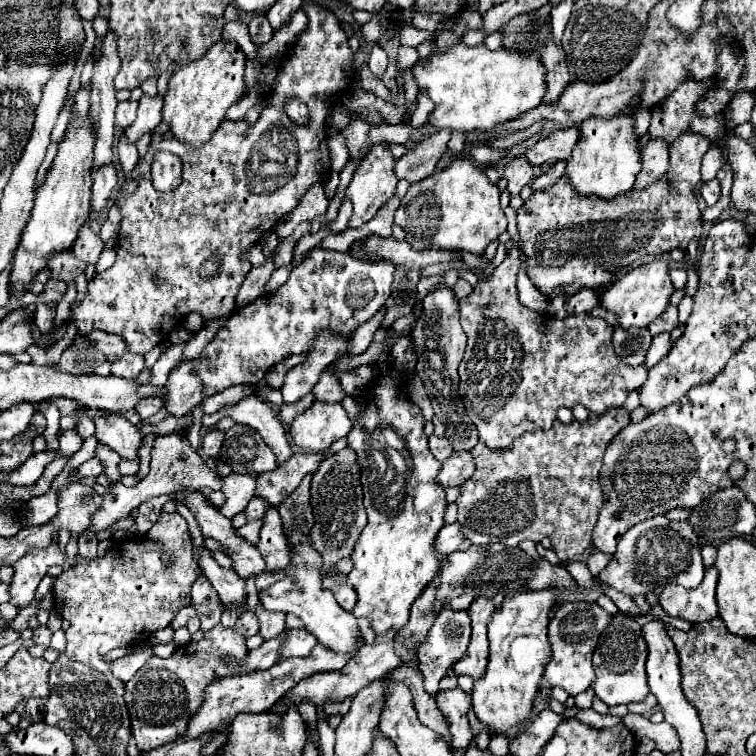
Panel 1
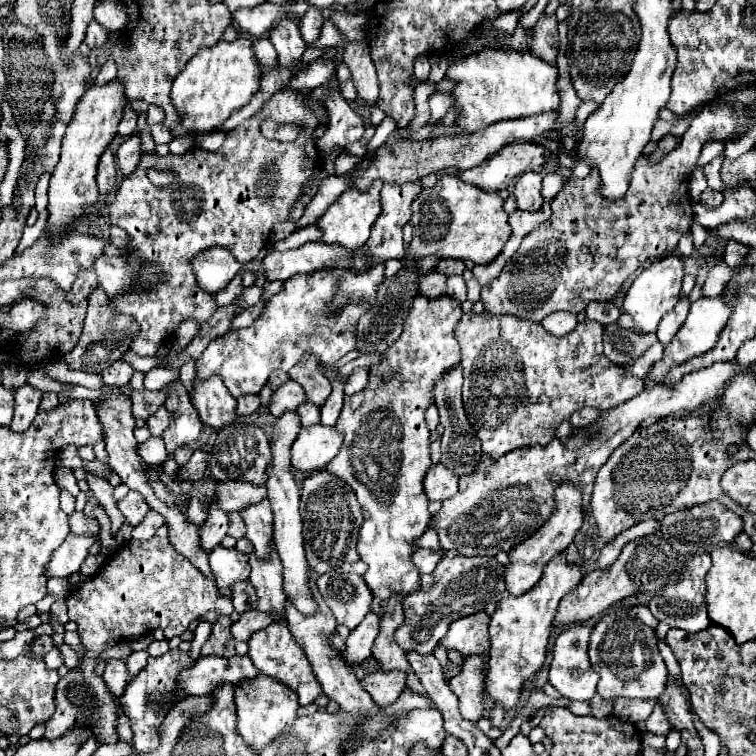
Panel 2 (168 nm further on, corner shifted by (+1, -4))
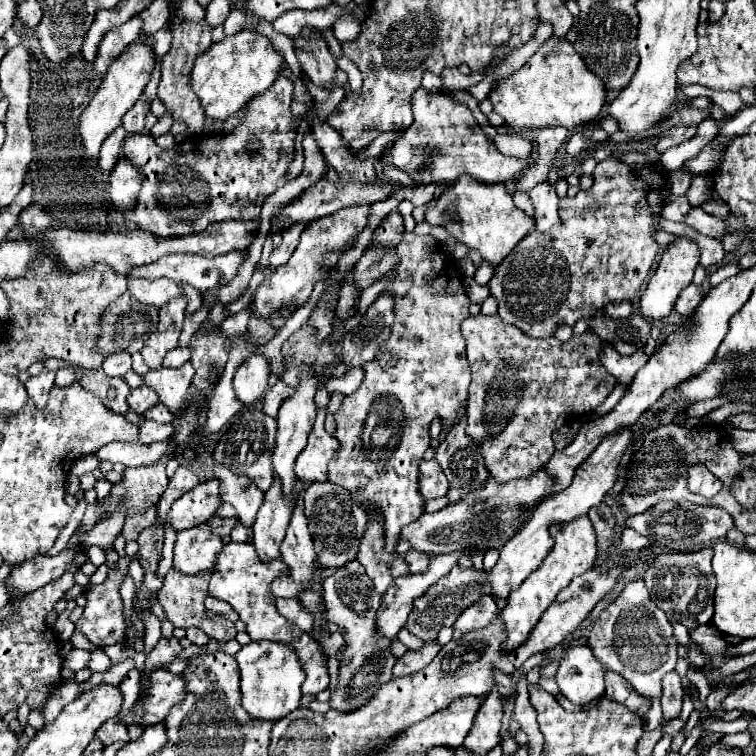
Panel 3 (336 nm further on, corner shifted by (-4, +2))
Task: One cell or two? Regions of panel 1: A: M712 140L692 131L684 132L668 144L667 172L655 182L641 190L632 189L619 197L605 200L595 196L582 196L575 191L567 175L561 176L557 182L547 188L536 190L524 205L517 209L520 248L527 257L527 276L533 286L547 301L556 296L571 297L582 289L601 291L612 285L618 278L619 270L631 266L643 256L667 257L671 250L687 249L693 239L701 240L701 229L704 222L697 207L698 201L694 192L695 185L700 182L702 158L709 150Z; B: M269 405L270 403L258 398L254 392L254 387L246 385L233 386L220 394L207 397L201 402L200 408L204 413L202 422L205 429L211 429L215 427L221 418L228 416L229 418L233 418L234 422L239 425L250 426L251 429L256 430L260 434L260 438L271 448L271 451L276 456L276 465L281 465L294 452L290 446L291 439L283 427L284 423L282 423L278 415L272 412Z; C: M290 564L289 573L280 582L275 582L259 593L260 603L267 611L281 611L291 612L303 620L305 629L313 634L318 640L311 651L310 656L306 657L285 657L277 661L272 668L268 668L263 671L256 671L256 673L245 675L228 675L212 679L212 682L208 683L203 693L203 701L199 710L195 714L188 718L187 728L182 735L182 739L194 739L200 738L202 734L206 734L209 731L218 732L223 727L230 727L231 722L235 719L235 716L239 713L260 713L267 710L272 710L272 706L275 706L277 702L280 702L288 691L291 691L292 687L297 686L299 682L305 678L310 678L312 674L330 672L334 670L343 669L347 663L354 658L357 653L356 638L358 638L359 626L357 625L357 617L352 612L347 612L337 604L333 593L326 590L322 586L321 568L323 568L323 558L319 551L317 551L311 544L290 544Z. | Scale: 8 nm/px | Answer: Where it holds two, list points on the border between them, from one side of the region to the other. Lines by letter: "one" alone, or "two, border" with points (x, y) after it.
A: one
B: two, border (254, 394), (247, 395), (217, 411), (204, 414)
C: two, border (318, 643), (323, 643), (338, 652), (356, 651)

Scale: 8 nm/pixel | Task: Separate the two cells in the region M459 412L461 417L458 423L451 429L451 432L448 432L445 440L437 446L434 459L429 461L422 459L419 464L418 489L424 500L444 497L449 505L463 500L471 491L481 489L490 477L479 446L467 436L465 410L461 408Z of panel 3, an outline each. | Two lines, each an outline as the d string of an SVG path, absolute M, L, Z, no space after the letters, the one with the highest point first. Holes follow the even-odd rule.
M461 408L459 412L461 417L458 423L451 429L451 432L448 432L445 440L437 446L434 456L434 460L437 461L447 480L449 480L447 494L444 497L447 505L463 500L471 491L481 489L490 477L485 468L483 457L481 457L479 446L467 436L465 410Z
M422 459L419 467L419 492L424 500L442 498L447 494L449 480L447 480L443 470L437 461Z

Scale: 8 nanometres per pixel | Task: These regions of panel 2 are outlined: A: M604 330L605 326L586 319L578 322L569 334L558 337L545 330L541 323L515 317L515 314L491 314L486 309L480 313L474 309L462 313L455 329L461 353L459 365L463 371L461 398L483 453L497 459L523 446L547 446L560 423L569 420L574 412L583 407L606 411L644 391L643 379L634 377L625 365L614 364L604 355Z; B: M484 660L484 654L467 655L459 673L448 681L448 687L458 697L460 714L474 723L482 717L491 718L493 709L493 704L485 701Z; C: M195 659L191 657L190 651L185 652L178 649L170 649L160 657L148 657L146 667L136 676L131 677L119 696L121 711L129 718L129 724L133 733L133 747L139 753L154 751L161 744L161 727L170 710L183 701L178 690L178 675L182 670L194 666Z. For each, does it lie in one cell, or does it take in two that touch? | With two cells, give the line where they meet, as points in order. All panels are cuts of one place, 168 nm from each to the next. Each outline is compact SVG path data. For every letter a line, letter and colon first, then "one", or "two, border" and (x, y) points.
A: one
B: one
C: one

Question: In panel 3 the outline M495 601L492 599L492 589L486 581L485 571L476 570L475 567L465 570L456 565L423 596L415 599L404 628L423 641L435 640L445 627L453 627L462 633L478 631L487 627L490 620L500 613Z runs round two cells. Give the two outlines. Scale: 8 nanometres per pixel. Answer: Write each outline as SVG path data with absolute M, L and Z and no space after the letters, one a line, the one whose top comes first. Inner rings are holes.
M456 565L451 572L433 584L433 587L423 596L415 599L404 628L423 641L435 640L442 628L453 627L455 620L464 612L464 609L469 608L484 595L492 595L492 589L486 581L486 572L476 570L475 567L465 570Z
M484 595L469 608L458 616L453 624L454 630L467 633L478 631L490 624L490 620L498 616L500 609L497 608L496 600L492 599L492 595Z

